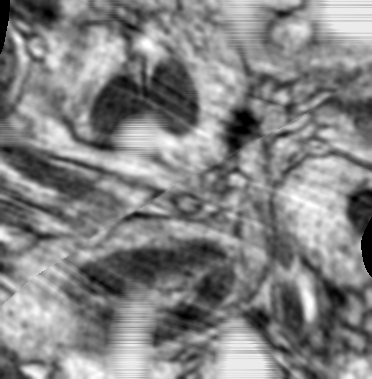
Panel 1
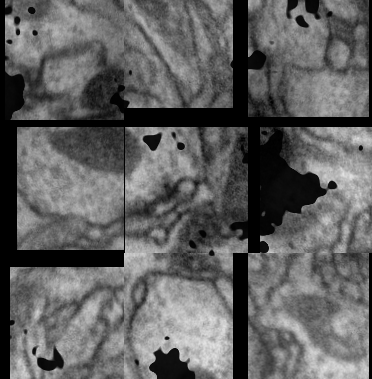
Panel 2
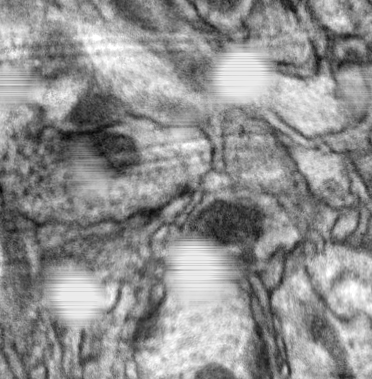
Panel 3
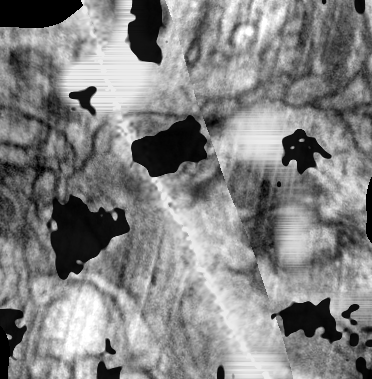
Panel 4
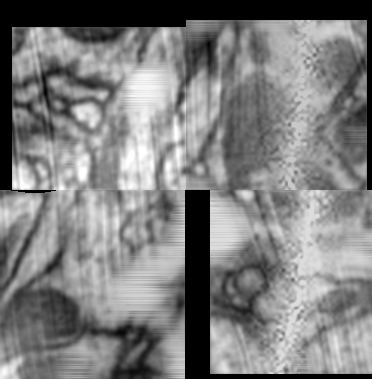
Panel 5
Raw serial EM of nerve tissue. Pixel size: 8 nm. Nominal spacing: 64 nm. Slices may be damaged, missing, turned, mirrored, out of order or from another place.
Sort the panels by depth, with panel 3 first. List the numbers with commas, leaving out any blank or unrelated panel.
3, 4, 2, 1, 5

